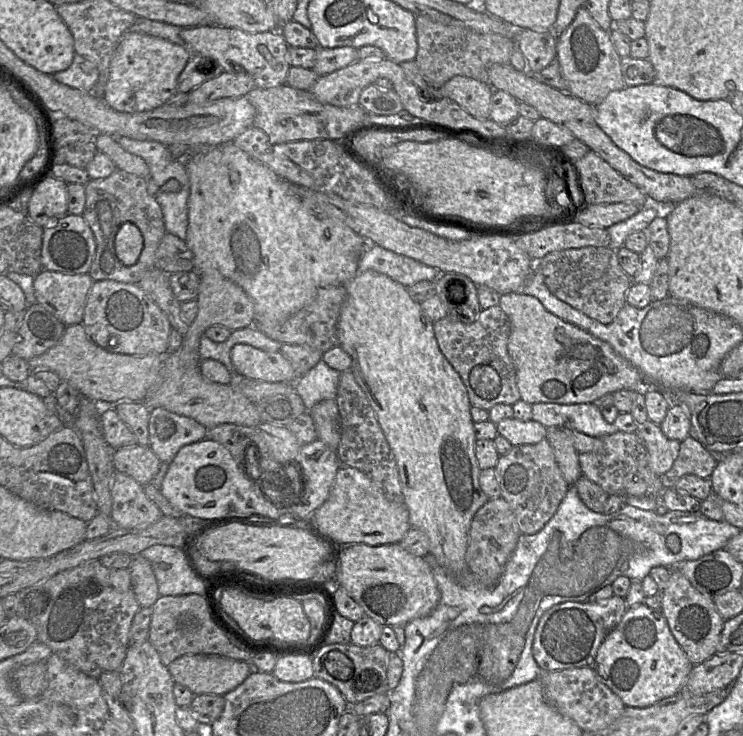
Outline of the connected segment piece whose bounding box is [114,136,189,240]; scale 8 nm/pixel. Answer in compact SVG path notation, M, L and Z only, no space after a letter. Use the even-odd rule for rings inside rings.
M125 136L114 138L125 151L142 158L147 163L150 169L148 178L151 178L158 188L155 200L161 208L165 230L167 233L185 240L188 226L189 199L189 178L185 161L172 161L167 146L157 141L138 140Z

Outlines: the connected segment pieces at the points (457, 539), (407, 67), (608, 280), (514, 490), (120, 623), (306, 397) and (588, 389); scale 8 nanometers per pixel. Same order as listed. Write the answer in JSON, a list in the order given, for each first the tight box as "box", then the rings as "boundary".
[{"box":[337,271,489,576],"boundary":[[[365,271],[363,273],[358,273],[352,280],[346,283],[345,288],[347,291],[346,299],[341,307],[337,324],[339,346],[351,356],[352,363],[350,370],[353,372],[356,382],[367,396],[369,404],[375,412],[377,421],[393,453],[398,468],[404,503],[409,511],[411,526],[412,528],[423,531],[428,536],[430,553],[443,568],[453,576],[465,575],[468,571],[465,554],[471,521],[477,510],[489,500],[479,485],[480,468],[475,456],[475,442],[477,439],[475,437],[473,427],[474,421],[472,420],[470,413],[471,405],[466,387],[463,384],[460,375],[440,351],[434,335],[433,322],[424,313],[420,303],[415,302],[410,297],[407,287],[384,274],[375,271]]]},{"box":[400,60,494,120],"boundary":[[[415,60],[400,64],[407,78],[424,94],[424,98],[449,98],[479,120],[490,119],[490,103],[494,89],[489,83],[465,76],[454,76],[442,87],[433,88],[423,79]]]},{"box":[534,246,632,324],"boundary":[[[587,246],[556,251],[534,262],[553,295],[602,324],[611,323],[626,304],[632,279],[622,270],[617,251],[609,247]]]},{"box":[494,439,569,535],"boundary":[[[547,439],[536,444],[512,446],[507,454],[499,456],[494,469],[501,490],[500,497],[510,505],[520,532],[527,535],[536,534],[554,515],[569,488],[556,462],[552,446]]]},{"box":[16,560,141,679],"boundary":[[[93,560],[93,561],[83,563],[75,568],[57,573],[56,575],[46,580],[42,580],[30,587],[27,587],[16,594],[18,598],[17,615],[25,618],[35,627],[37,631],[37,641],[47,645],[51,649],[52,653],[57,654],[63,660],[65,660],[75,668],[79,669],[84,674],[97,679],[100,677],[100,675],[103,672],[120,670],[123,664],[127,649],[130,645],[130,627],[132,624],[132,620],[135,614],[141,608],[141,606],[139,605],[135,597],[135,594],[132,588],[129,568],[109,569],[103,566],[100,560]]]},{"box":[294,359,340,411],"boundary":[[[321,359],[294,382],[295,391],[302,398],[307,411],[322,400],[336,399],[340,373]]]},{"box":[498,292,652,403],"boundary":[[[512,292],[500,295],[498,305],[510,323],[508,352],[515,365],[520,399],[526,403],[591,403],[618,390],[652,388],[609,343],[553,315],[536,297]]]}]

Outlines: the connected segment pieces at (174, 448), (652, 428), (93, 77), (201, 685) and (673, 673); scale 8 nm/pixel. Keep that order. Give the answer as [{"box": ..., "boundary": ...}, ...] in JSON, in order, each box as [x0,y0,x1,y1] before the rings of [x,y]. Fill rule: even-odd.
[{"box":[149,408,208,463],"boundary":[[[150,408],[149,447],[162,463],[171,463],[185,445],[207,438],[208,429],[188,418],[164,408]]]},{"box":[636,419,680,477],"boundary":[[[649,419],[637,425],[636,434],[645,442],[650,469],[659,477],[670,470],[679,454],[680,442],[667,438],[660,426]]]},{"box":[52,52,99,91],"boundary":[[[75,52],[70,67],[56,72],[52,77],[59,83],[75,89],[90,91],[97,82],[99,70],[97,66]]]},{"box":[167,654,250,695],"boundary":[[[185,654],[167,667],[175,683],[188,687],[195,695],[225,695],[250,674],[246,661],[210,654]]]},{"box":[593,603,693,708],"boundary":[[[643,603],[626,610],[619,624],[600,645],[593,665],[601,680],[621,698],[625,706],[635,708],[649,707],[680,693],[693,666],[671,633],[661,610],[653,610]]]}]

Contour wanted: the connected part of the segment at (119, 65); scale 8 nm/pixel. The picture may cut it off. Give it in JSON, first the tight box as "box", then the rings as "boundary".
{"box":[102,31,191,113],"boundary":[[[127,31],[110,61],[109,79],[102,99],[112,109],[126,113],[145,112],[164,105],[177,93],[178,77],[185,68],[191,53],[186,46]]]}

